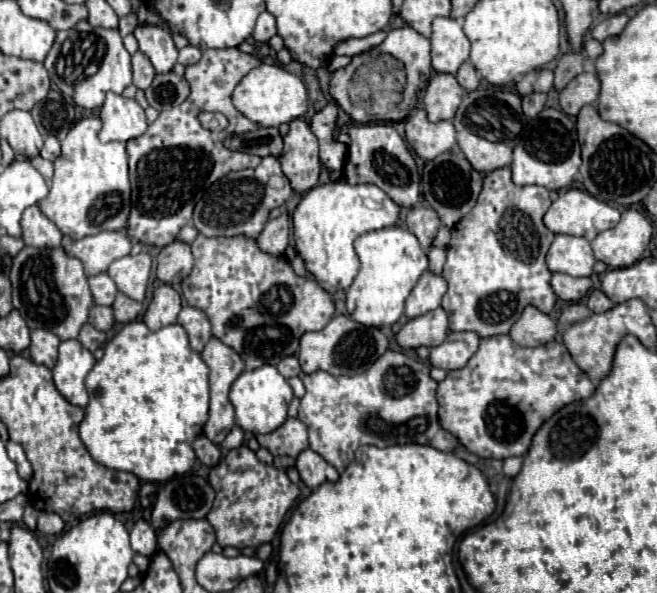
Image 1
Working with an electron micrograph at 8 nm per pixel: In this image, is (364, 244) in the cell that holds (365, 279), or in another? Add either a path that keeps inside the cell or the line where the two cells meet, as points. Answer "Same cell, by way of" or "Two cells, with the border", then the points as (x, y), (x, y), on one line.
Same cell, by way of (367, 262)

